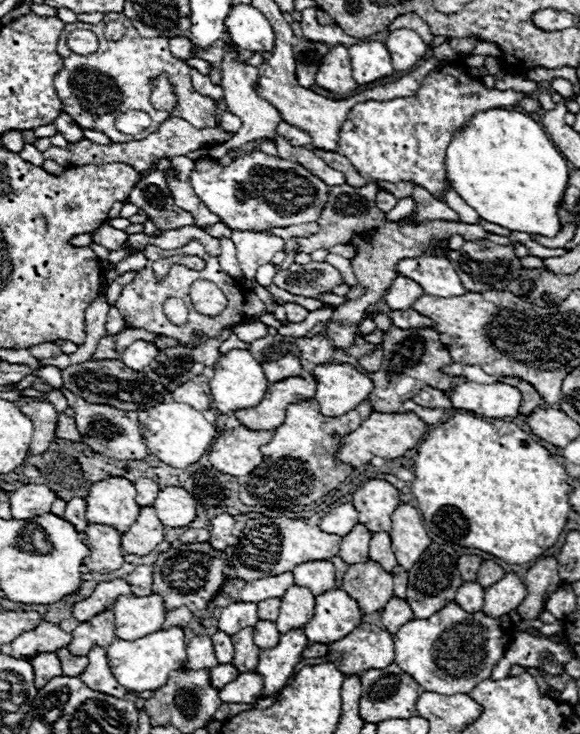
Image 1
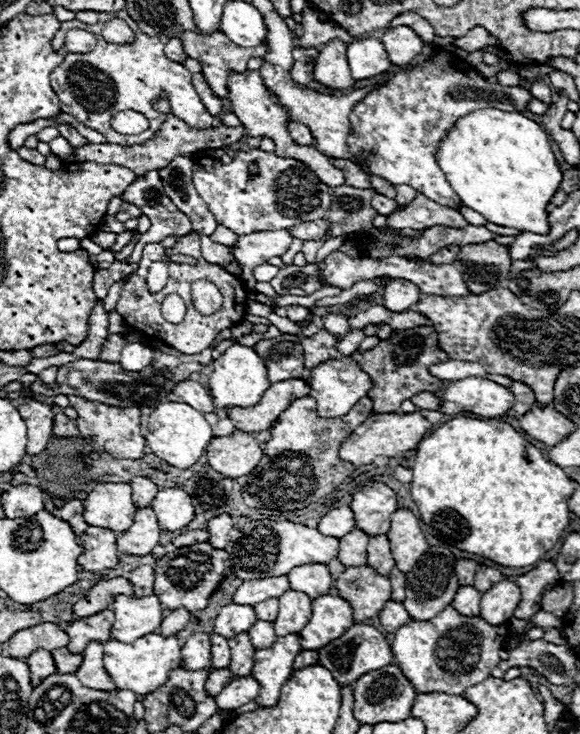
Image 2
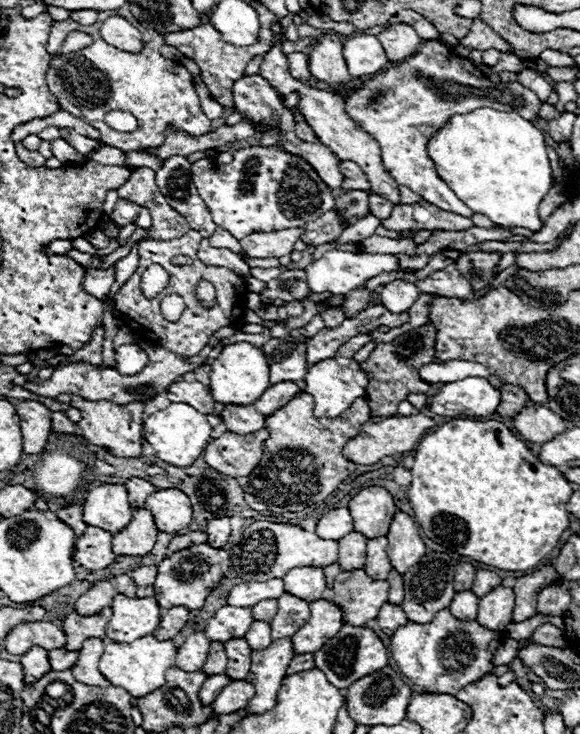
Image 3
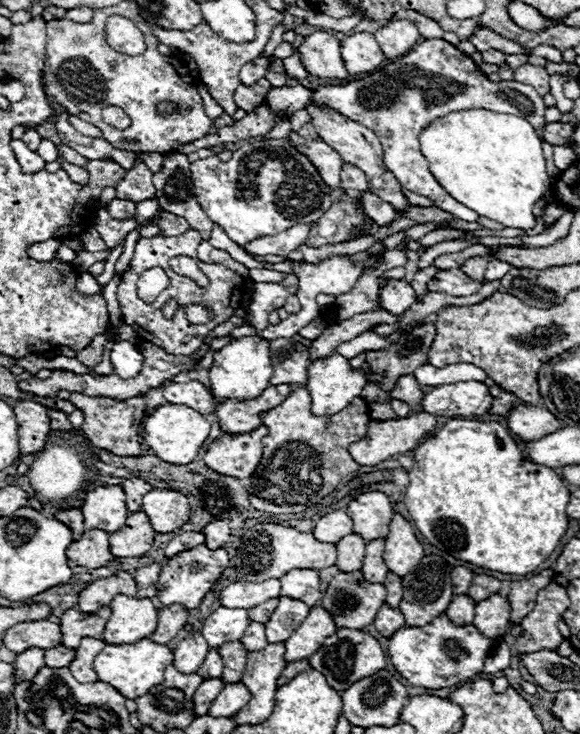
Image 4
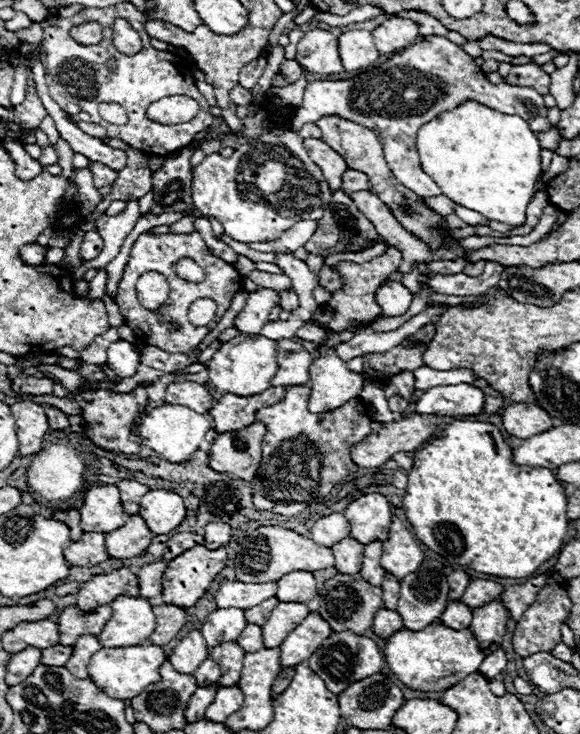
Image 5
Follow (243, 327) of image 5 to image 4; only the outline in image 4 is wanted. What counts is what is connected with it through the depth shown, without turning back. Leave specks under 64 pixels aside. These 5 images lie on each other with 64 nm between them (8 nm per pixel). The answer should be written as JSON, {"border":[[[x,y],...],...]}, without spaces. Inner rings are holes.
{"border":[[[286,274],[280,284],[254,284],[252,302],[248,306],[248,314],[244,318],[246,324],[252,324],[258,332],[268,326],[268,314],[276,308],[282,308],[288,294],[296,294],[298,278],[294,274]]]}

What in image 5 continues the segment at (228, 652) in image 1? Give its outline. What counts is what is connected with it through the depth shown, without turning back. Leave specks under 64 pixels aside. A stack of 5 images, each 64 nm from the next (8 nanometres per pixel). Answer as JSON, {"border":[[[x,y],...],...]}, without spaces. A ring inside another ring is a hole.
{"border":[[[206,658],[204,666],[200,666],[200,670],[196,670],[194,678],[196,678],[198,686],[216,684],[220,680],[220,666],[216,666],[216,662],[212,662],[212,658]]]}

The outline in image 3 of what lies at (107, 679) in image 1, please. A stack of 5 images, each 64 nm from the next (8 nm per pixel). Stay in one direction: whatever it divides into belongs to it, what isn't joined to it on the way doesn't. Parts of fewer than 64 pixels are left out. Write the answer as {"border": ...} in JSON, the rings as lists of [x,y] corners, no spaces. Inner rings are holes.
{"border":[[[100,638],[84,640],[78,652],[78,660],[70,668],[78,682],[84,682],[88,686],[108,686],[110,684],[102,674],[98,674],[98,660],[100,660],[102,650],[104,650],[104,642]]]}

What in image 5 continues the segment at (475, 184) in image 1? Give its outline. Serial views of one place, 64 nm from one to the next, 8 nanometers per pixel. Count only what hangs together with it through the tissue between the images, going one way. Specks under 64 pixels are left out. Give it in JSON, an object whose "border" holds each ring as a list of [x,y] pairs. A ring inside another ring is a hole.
{"border":[[[466,100],[464,104],[448,110],[446,114],[436,116],[418,130],[416,150],[420,154],[422,170],[442,188],[442,194],[452,202],[476,210],[488,220],[498,220],[510,226],[520,226],[526,220],[526,208],[532,196],[546,186],[538,182],[540,178],[540,144],[536,134],[530,130],[528,122],[520,116],[504,114],[492,110],[476,100]]]}

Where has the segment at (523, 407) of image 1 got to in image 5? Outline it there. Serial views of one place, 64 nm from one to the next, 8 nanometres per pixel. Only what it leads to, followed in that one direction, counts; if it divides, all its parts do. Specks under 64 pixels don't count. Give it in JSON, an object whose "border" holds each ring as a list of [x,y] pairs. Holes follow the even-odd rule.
{"border":[[[484,386],[482,390],[484,390],[484,412],[488,412],[488,414],[500,412],[504,408],[504,398],[498,392],[494,394],[494,390],[488,386]]]}

